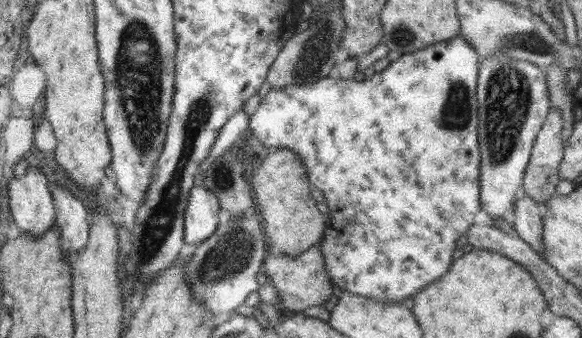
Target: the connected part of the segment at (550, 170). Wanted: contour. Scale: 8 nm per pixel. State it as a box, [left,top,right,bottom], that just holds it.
[524,108,563,203]

